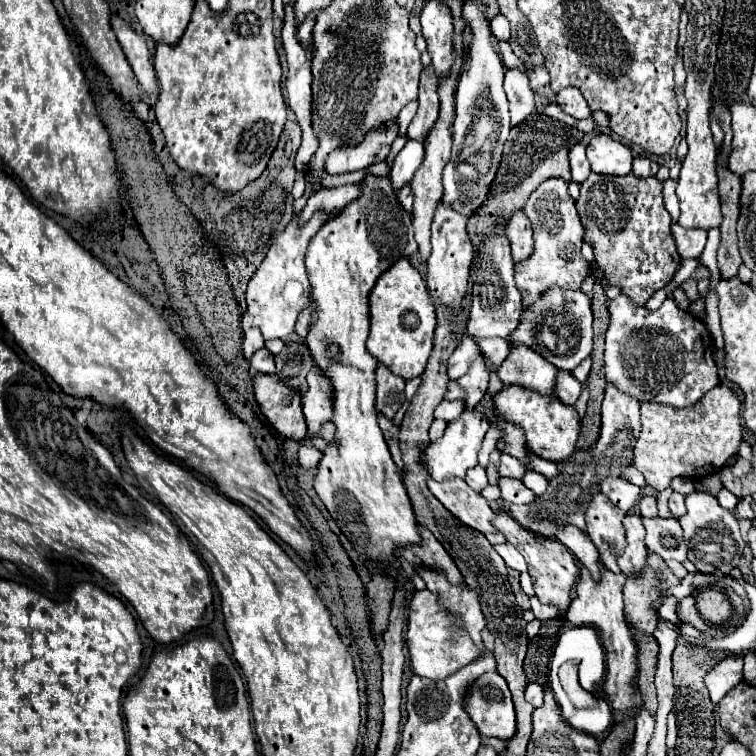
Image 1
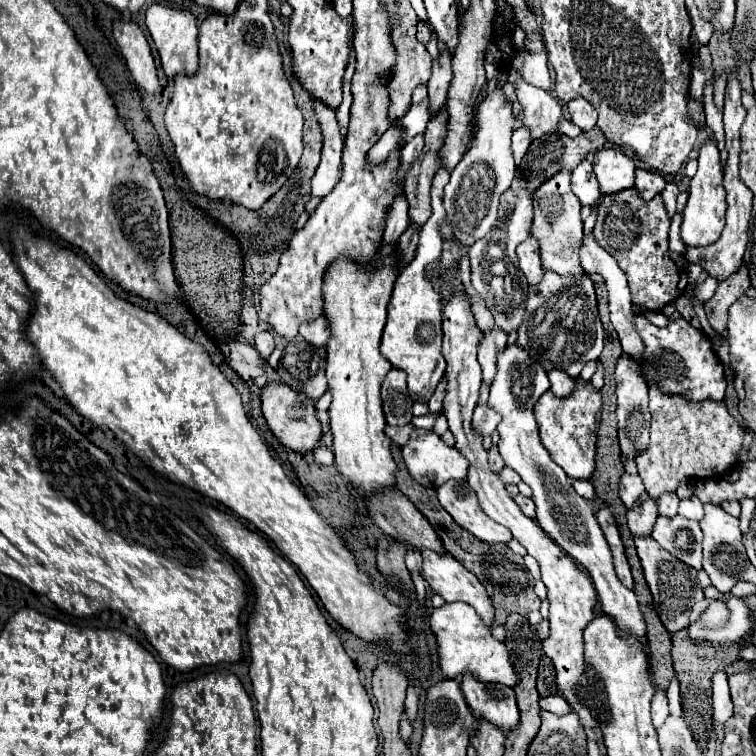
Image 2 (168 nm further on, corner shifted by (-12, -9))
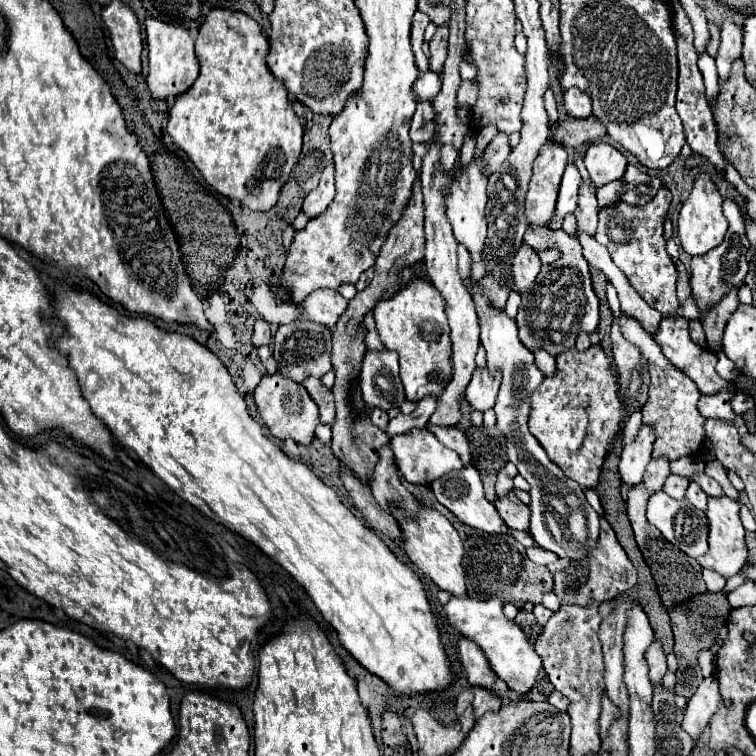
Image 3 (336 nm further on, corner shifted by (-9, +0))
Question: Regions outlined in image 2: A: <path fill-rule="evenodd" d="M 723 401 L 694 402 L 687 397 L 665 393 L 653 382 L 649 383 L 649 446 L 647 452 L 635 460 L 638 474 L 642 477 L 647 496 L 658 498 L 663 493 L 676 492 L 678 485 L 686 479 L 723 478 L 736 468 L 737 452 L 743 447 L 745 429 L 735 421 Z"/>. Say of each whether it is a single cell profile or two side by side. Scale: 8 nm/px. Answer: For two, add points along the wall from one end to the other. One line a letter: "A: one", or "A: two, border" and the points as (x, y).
A: one

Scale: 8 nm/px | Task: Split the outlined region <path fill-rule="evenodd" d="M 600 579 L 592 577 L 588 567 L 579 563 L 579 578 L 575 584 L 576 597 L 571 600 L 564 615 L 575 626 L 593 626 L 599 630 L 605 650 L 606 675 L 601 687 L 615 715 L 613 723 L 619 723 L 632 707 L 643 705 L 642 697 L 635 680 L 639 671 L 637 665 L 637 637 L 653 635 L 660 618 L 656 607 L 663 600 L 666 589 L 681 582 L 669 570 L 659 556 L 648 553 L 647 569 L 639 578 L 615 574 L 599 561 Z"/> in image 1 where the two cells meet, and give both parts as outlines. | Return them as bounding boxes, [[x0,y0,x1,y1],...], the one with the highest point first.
[[623,553,681,641],[564,561,643,723]]

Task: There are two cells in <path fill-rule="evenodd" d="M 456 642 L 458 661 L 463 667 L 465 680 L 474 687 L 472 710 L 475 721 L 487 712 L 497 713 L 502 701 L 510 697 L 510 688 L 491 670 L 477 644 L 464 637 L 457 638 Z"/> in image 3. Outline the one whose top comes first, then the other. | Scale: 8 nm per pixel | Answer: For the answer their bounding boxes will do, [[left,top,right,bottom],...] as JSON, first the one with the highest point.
[[456,637,510,700],[472,687,503,721]]

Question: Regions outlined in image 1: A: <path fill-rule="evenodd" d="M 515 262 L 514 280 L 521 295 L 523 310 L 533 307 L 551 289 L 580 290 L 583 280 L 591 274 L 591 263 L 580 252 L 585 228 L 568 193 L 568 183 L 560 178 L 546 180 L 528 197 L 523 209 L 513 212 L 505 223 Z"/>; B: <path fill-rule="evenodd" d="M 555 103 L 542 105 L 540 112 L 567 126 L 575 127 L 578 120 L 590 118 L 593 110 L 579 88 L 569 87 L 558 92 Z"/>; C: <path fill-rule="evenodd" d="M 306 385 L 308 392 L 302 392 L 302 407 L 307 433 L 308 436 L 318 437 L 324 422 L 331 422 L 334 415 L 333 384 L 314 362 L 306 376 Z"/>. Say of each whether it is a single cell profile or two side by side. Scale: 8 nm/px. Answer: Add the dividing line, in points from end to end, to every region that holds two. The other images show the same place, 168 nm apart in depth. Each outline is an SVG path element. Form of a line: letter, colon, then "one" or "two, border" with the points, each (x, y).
A: two, border (523, 209), (529, 219), (534, 242), (531, 253), (515, 263)
B: two, border (555, 103), (566, 112), (577, 120)
C: one

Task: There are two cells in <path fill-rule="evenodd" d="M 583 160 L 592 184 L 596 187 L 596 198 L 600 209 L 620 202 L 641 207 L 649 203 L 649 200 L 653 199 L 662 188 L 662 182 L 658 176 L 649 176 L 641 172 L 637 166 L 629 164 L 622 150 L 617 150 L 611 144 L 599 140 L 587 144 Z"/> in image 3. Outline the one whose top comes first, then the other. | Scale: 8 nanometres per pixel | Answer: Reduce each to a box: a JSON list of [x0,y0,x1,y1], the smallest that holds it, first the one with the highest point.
[[583,140,628,187],[596,163,661,209]]

